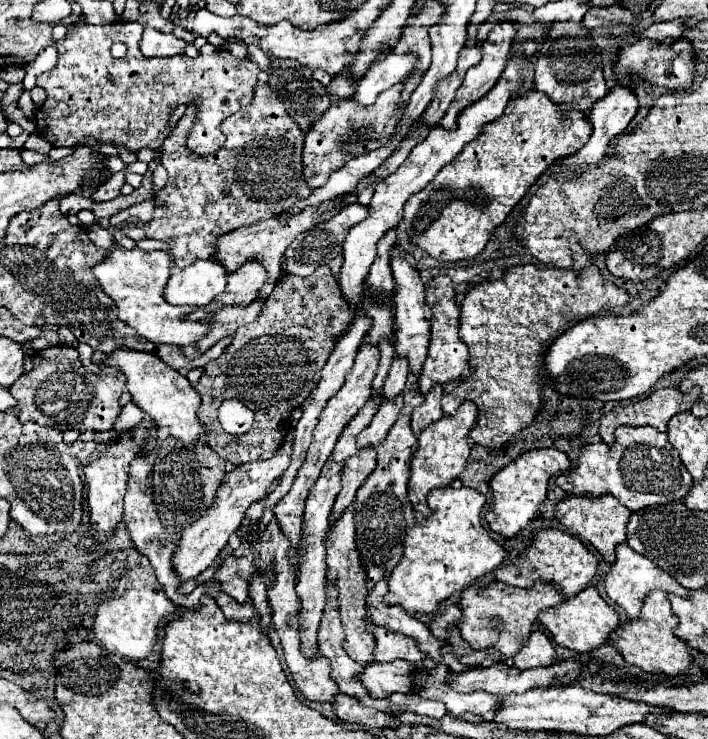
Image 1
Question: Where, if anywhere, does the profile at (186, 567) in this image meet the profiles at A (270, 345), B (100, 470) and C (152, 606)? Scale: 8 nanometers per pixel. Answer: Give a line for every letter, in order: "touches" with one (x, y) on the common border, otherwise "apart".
A: touches (265, 458)
B: apart
C: apart

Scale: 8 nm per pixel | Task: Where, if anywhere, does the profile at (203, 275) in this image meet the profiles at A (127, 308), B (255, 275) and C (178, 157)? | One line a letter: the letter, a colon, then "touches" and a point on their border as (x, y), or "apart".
A: touches (169, 301)
B: touches (225, 287)
C: touches (193, 261)

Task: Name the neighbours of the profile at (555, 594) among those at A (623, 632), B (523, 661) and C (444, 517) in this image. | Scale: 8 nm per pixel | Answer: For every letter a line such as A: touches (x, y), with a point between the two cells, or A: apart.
A: apart
B: touches (525, 643)
C: touches (468, 587)

